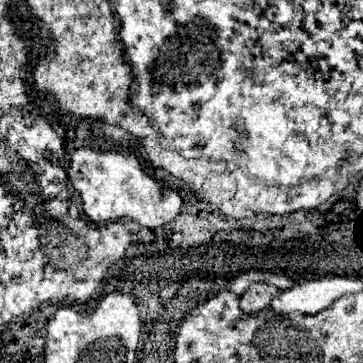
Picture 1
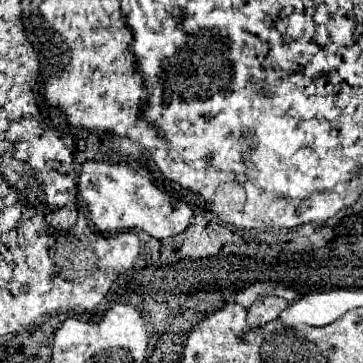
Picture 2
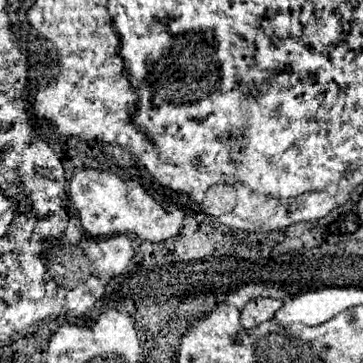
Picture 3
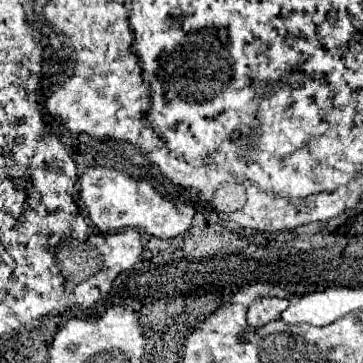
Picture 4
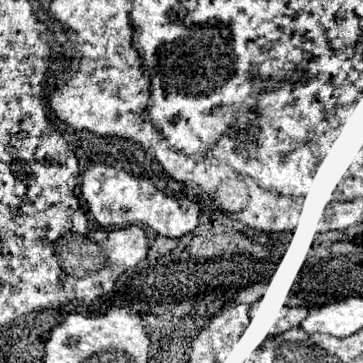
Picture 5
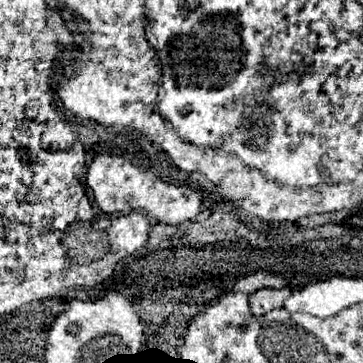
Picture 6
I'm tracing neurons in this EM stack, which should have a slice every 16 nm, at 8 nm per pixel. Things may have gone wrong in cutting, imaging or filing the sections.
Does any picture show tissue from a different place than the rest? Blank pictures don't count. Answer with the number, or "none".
none

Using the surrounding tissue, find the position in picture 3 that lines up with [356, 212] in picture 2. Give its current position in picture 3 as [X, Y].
[347, 211]

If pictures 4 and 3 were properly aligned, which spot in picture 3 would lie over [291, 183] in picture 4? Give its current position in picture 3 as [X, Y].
[281, 183]

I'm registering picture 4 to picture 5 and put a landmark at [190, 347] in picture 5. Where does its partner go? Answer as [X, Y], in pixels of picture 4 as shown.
[184, 346]

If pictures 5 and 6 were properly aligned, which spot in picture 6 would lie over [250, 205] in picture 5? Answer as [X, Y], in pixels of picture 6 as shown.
[252, 194]

